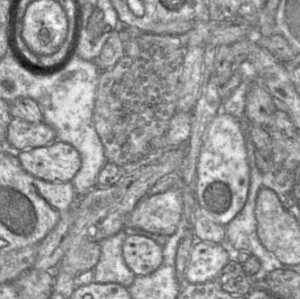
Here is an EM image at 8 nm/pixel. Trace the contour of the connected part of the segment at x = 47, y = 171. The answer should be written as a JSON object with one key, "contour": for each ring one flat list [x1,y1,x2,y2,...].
{"contour":[[59,140,16,153,28,173,52,183,70,182,82,165,79,151]]}

